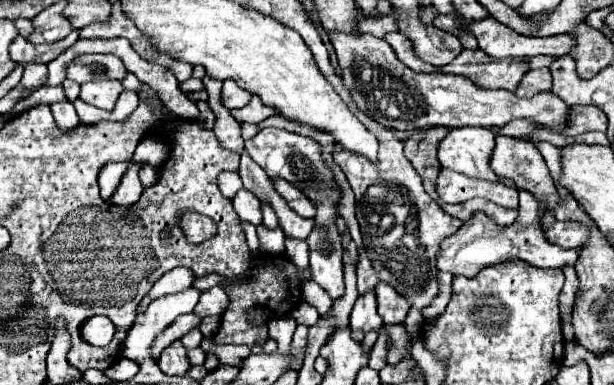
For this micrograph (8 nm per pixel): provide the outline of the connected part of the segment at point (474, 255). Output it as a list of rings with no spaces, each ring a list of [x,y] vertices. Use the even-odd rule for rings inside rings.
[[[519,191],[519,215],[513,225],[501,227],[493,223],[493,219],[489,219],[485,213],[473,215],[473,219],[461,225],[457,235],[451,235],[449,239],[441,241],[441,251],[437,253],[437,269],[449,271],[453,275],[475,277],[481,269],[509,261],[509,259],[523,259],[535,267],[575,265],[579,257],[579,249],[561,249],[551,245],[543,237],[543,231],[539,229],[537,213],[539,213],[539,203],[535,201],[535,197],[527,191]]]

